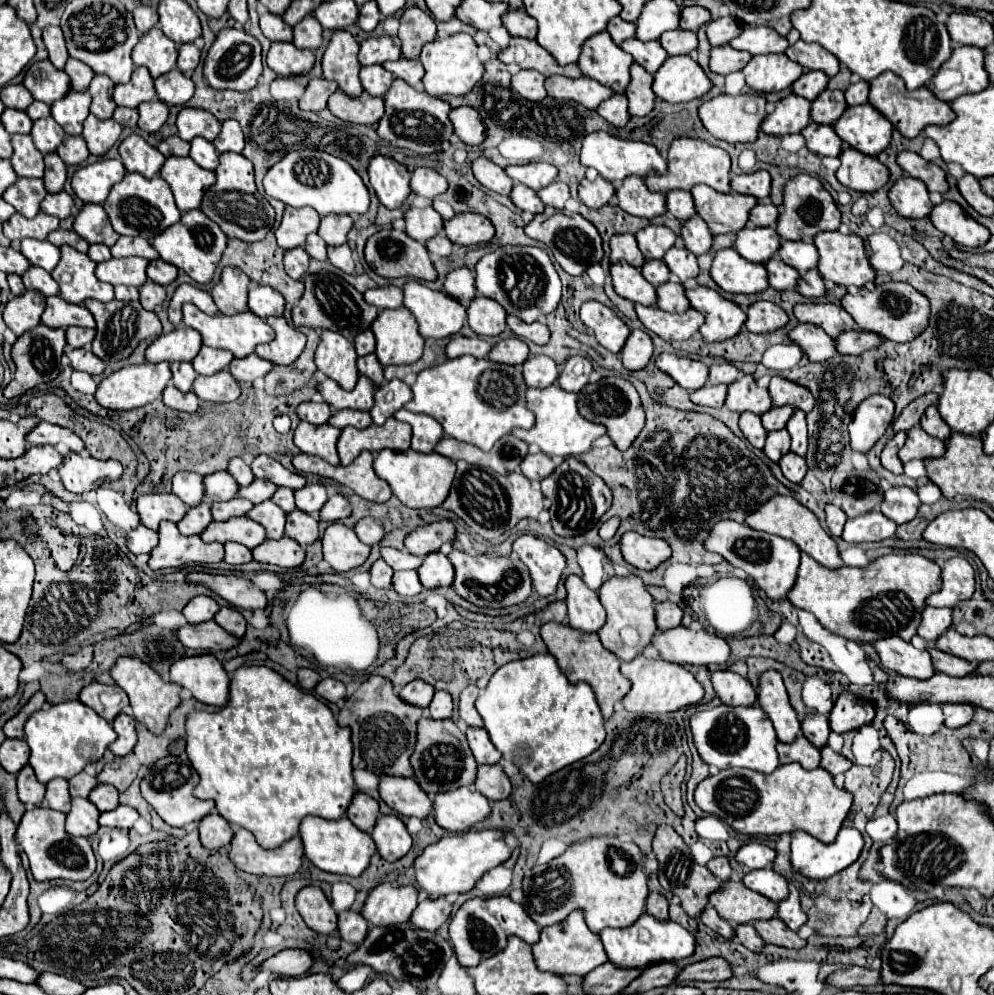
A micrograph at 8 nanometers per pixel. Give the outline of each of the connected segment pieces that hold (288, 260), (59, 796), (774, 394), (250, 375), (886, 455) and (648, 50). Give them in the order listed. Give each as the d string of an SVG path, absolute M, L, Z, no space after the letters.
M295 248L295 250L287 250L285 252L285 258L283 258L283 264L285 264L285 272L291 276L291 278L301 278L305 272L307 272L307 266L309 266L309 254L303 250L303 248Z
M55 778L47 784L47 792L45 792L45 800L47 806L59 812L69 812L71 808L71 796L69 796L69 786L65 778Z
M773 376L771 384L769 384L769 394L773 398L775 406L793 406L803 410L805 414L813 410L815 406L815 398L811 396L811 392L799 384L793 384L781 376Z
M249 354L247 358L235 358L227 368L237 382L253 382L255 378L263 378L273 368L273 364L255 354Z
M899 432L899 434L895 434L885 444L885 448L881 452L881 464L883 464L883 468L887 468L893 474L903 474L903 464L901 464L899 456L897 456L899 448L903 446L903 442L905 442L905 432Z
M631 38L631 40L625 40L623 44L621 44L621 48L627 52L627 54L631 54L633 56L633 60L639 64L639 66L643 66L647 72L655 72L655 70L659 70L659 66L665 62L665 58L667 58L667 52L663 50L663 46L657 42L657 40L653 40L653 42L641 42L641 40L637 40L637 38Z

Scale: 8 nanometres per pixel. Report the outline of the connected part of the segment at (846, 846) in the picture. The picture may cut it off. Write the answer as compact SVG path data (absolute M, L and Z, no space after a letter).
M843 826L839 830L839 836L835 838L835 842L831 844L821 844L817 842L813 836L809 836L807 832L791 832L791 866L807 876L807 878L813 878L813 880L825 880L837 872L841 872L843 868L847 868L849 864L853 864L859 854L861 854L861 848L863 848L863 836L857 828L849 828L849 826Z

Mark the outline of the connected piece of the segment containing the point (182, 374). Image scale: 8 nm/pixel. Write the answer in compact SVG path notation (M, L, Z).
M173 362L171 364L171 372L173 372L173 384L179 390L189 392L191 386L193 386L193 380L197 378L197 372L191 366L191 362Z

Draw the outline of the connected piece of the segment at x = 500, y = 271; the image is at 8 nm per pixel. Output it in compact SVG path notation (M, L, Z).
M499 246L477 262L475 272L477 292L499 302L507 314L515 314L527 324L553 312L561 300L561 280L547 252L541 248Z

